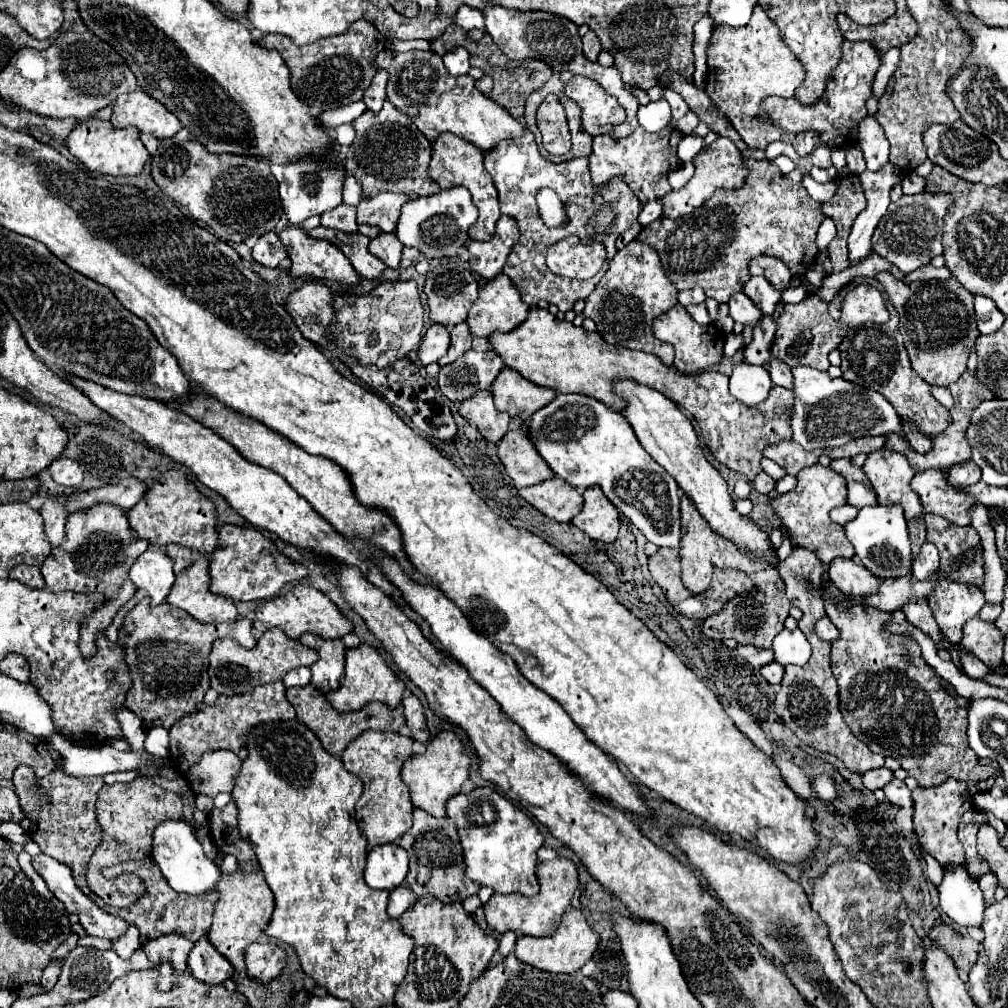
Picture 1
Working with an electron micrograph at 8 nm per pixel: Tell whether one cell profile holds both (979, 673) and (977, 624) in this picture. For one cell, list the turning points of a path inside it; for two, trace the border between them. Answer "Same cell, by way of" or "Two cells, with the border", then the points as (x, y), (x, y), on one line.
Two cells, with the border (959, 645), (965, 654), (980, 659), (986, 667), (992, 669)

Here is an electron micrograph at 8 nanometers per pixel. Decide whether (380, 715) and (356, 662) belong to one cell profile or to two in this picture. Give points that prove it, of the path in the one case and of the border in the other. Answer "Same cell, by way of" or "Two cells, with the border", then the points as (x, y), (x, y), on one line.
Two cells, with the border (326, 693), (328, 701), (338, 711), (359, 711), (371, 702), (384, 703), (384, 705), (391, 708), (400, 707)

